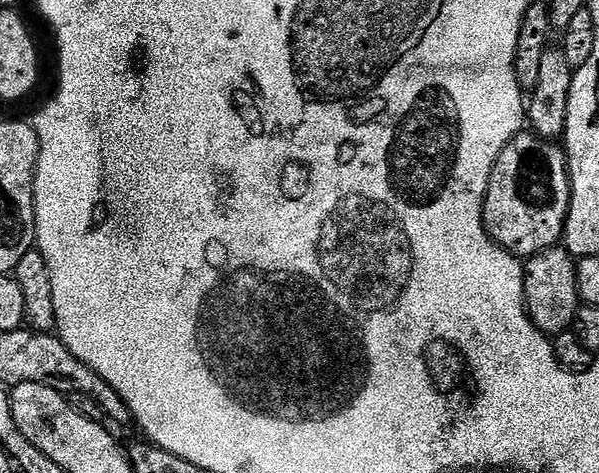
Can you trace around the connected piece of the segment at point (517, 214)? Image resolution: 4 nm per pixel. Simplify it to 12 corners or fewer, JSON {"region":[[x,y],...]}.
{"region":[[522,131],[501,152],[485,197],[490,238],[521,259],[554,248],[541,185],[525,177]]}

